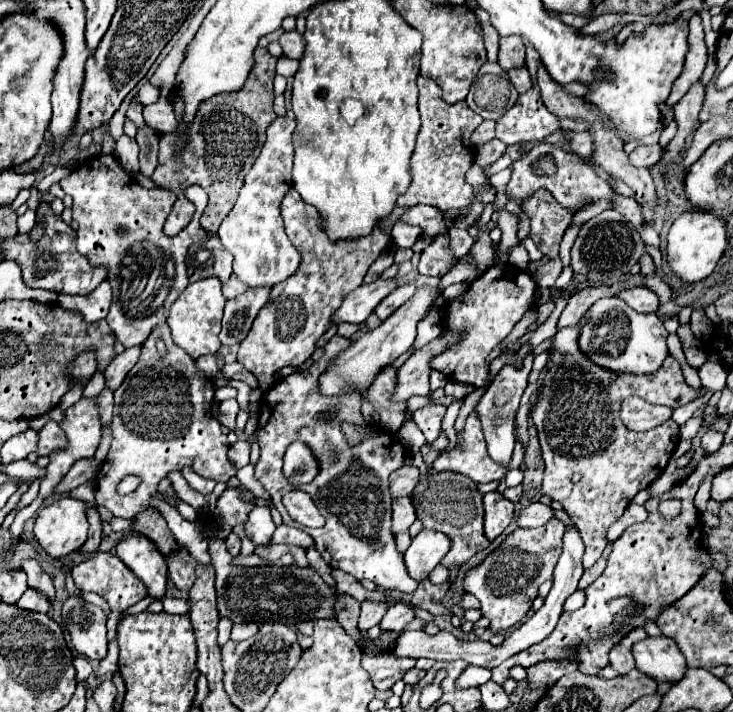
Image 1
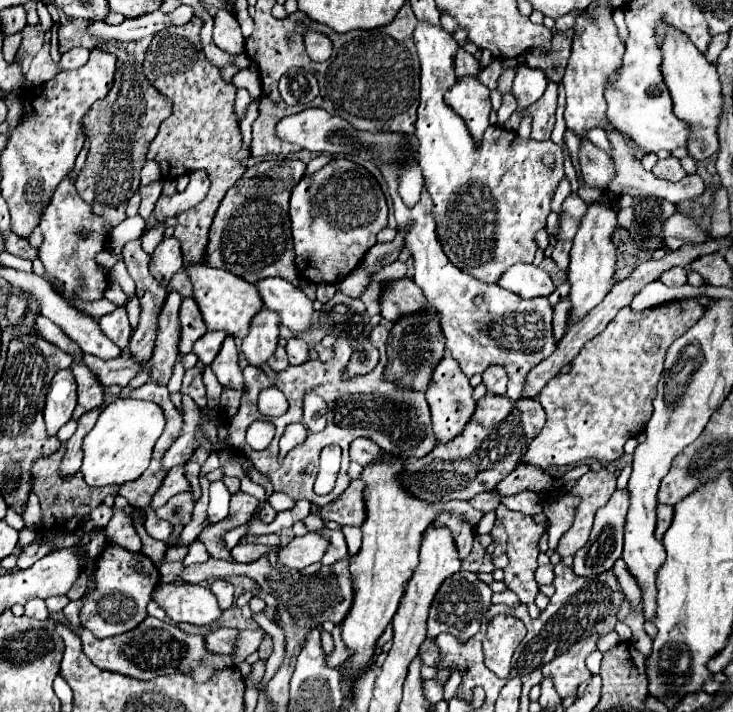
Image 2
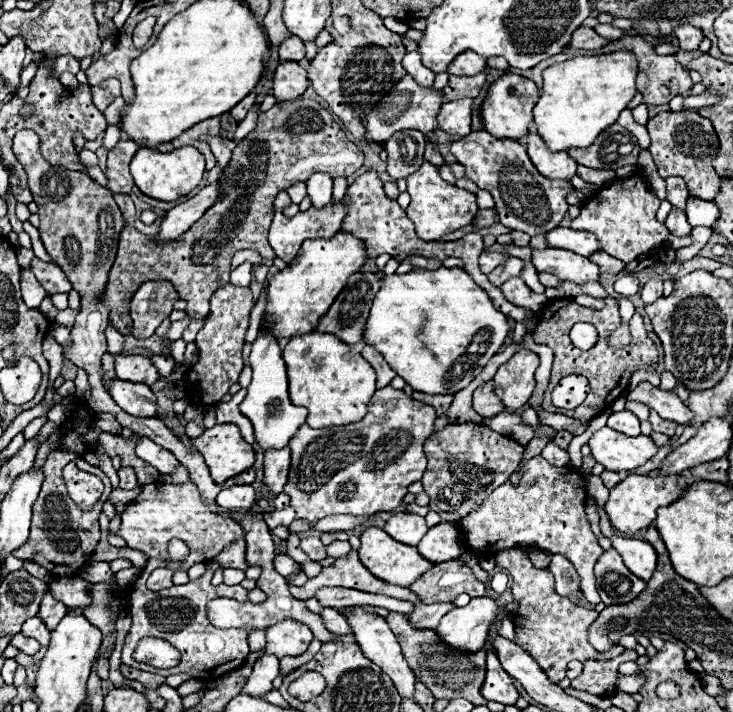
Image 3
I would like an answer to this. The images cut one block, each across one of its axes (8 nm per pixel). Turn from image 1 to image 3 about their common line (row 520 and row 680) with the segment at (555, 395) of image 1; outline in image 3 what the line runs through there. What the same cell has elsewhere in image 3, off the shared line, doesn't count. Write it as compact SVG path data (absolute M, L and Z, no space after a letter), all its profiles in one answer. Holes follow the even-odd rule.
M624 650L618 658L612 658L608 662L598 660L586 660L584 672L580 678L572 680L572 688L590 692L594 696L612 696L616 692L616 678L618 678L618 666L628 660L636 660L638 654L634 650Z

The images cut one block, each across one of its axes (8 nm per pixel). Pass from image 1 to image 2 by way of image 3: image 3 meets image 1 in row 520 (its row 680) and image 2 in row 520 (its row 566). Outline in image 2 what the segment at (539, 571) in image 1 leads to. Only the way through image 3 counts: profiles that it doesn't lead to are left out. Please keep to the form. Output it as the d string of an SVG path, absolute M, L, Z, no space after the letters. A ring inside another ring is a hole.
M498 506L496 508L496 516L498 520L504 522L504 528L508 532L508 544L506 544L506 556L508 556L508 566L504 568L504 584L506 588L510 588L512 592L518 594L520 602L528 606L528 612L532 612L532 606L534 606L534 598L538 594L538 584L534 580L534 570L538 568L538 554L540 554L540 548L538 548L538 542L542 538L542 534L546 532L546 526L544 524L538 524L534 522L532 516L526 516L522 512L512 512L508 510L506 506Z

